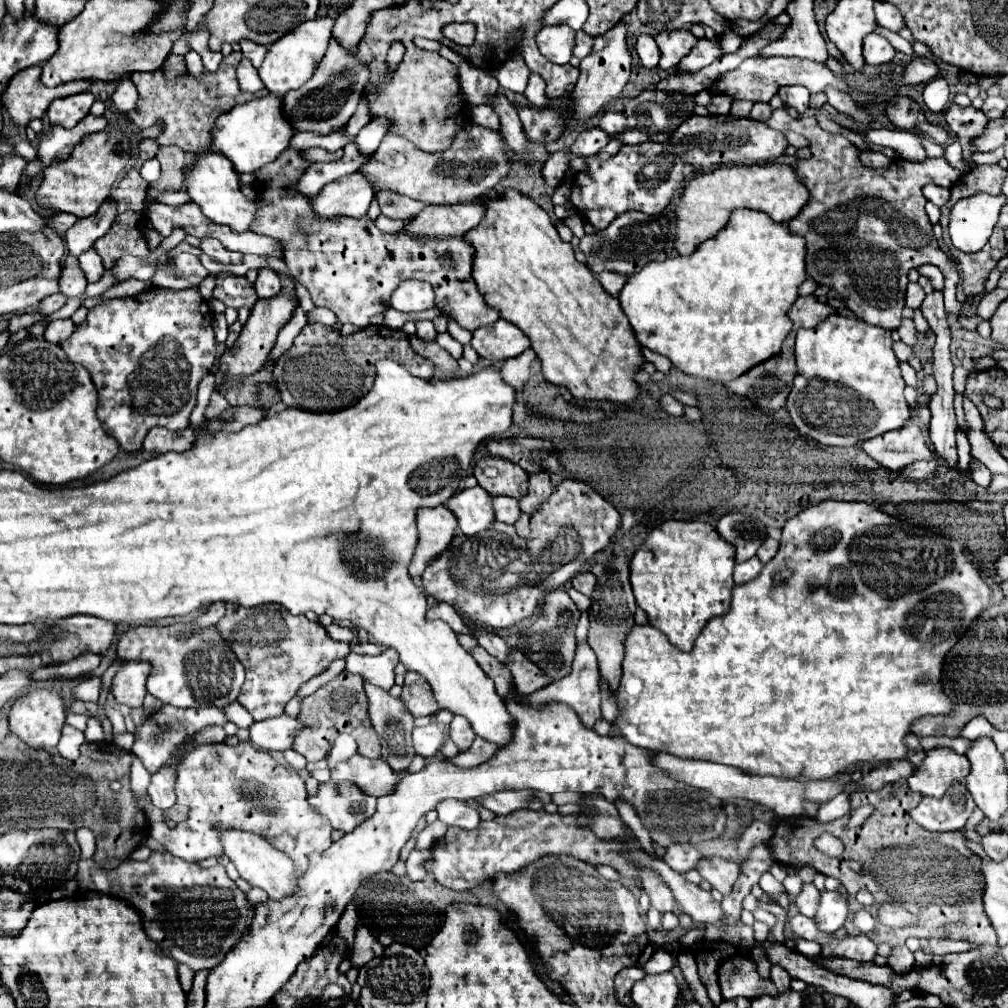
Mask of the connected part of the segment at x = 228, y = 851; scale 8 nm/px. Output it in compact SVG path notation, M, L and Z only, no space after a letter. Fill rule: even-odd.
M221 830L221 844L223 844L223 854L235 864L239 870L239 876L247 880L251 886L263 888L269 898L281 898L287 896L297 888L297 882L301 874L295 872L295 864L277 848L273 848L265 838L251 834L251 832L241 832L241 830Z

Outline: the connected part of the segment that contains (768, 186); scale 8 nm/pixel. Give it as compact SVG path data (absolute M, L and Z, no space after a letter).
M751 164L751 166L719 166L709 174L695 176L683 190L675 208L675 250L681 256L689 256L703 240L713 238L723 224L727 224L731 210L751 208L765 210L773 220L789 222L801 212L809 198L807 188L797 180L797 174L787 164Z

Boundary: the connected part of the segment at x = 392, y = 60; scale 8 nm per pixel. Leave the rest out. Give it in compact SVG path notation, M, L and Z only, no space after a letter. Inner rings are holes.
M393 42L393 46L389 48L389 54L387 54L387 68L389 68L387 72L389 74L393 74L393 68L399 66L403 56L405 56L405 46L401 42Z

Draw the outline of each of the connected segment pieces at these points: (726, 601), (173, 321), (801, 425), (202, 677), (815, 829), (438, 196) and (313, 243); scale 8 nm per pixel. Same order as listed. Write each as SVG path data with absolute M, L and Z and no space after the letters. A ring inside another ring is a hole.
M667 520L655 526L631 560L631 584L637 598L637 606L643 608L649 616L649 624L661 630L667 640L677 646L681 652L691 652L695 638L701 634L703 626L713 616L729 612L731 588L733 588L733 566L735 566L735 548L721 540L719 532L707 522L683 522Z
M151 288L151 290L145 290L137 296L127 296L127 298L117 298L117 300L103 300L101 304L93 306L85 318L85 322L77 324L75 326L75 332L63 342L63 350L65 354L69 356L69 360L85 366L91 374L91 380L99 392L99 406L97 406L97 418L99 422L103 424L105 432L109 436L113 436L119 446L127 452L137 452L143 444L143 438L145 434L153 428L153 426L163 426L167 430L181 430L181 428L187 428L189 426L189 416L197 404L197 384L201 380L201 376L205 376L205 372L211 370L211 366L215 364L215 356L217 356L217 350L215 350L215 332L213 332L213 326L211 326L211 308L209 304L201 298L199 290L197 288L189 288L189 290L165 290L165 288Z
M827 318L825 322L821 322L819 326L811 328L811 330L805 330L801 328L796 334L794 356L797 365L797 376L793 380L793 390L789 392L787 396L787 410L791 414L791 420L793 424L803 432L803 434L809 434L813 440L825 444L825 446L841 446L841 448L847 448L847 446L855 446L855 444L861 444L869 438L875 438L879 434L885 434L885 432L891 432L891 430L897 430L901 428L909 418L911 418L911 408L907 406L905 402L905 396L903 396L903 388L905 388L905 382L901 378L901 372L899 372L899 360L895 358L893 350L893 340L891 340L891 332L885 330L885 328L879 328L879 326L869 326L865 322L855 322L855 326L849 326L849 328L837 328L835 322L831 322L831 318ZM809 380L823 380L823 382L835 382L835 386L841 386L841 388L807 388L807 382Z
M139 626L135 630L129 630L121 636L117 654L123 660L143 660L153 664L147 680L147 692L163 704L171 704L177 708L207 704L225 708L227 704L237 700L241 684L245 680L245 672L241 662L233 656L229 644L221 638L221 634L211 626L195 632L187 642L179 642L179 628L181 626Z
M905 780L887 784L885 788L877 792L853 792L851 808L859 808L863 804L875 806L875 812L867 818L863 826L845 830L851 818L849 814L827 824L821 824L815 818L809 820L809 824L805 826L779 824L767 846L771 848L775 860L783 866L809 864L823 876L837 878L849 890L851 896L855 896L859 890L869 890L875 896L877 904L897 902L897 904L903 904L909 912L919 916L917 928L873 930L869 936L875 942L881 940L881 942L887 942L889 946L897 946L897 944L903 944L909 936L915 936L921 940L923 938L951 938L951 940L967 940L973 946L983 946L983 944L995 946L997 936L993 932L993 926L989 924L989 918L985 916L981 908L981 892L985 884L979 870L981 866L979 856L975 854L975 872L961 872L959 868L955 868L953 858L947 856L951 850L957 850L959 854L963 854L961 860L973 862L973 854L967 848L959 850L959 846L965 844L965 834L963 832L957 834L957 846L955 846L953 834L943 836L943 834L931 834L923 830L909 816L909 810L917 804L915 800L921 800L921 794L911 792ZM821 832L831 832L845 844L845 852L841 858L823 856L819 854L819 850L813 848L813 840ZM933 844L935 844L935 856L925 856L923 852L927 848L933 848ZM849 860L859 860L863 864L863 874L855 874L853 870L849 870L847 868Z
M467 122L457 132L453 144L443 152L425 152L397 134L387 134L373 158L361 168L361 172L375 182L375 194L381 190L393 190L425 204L479 200L481 196L487 196L509 170L511 162L501 134L473 122Z
M289 148L273 164L265 164L265 168L255 172L253 188L257 192L257 218L251 222L251 230L285 244L285 264L293 278L307 288L315 306L333 310L339 324L349 322L365 328L369 326L371 316L389 308L389 296L393 294L395 284L415 278L427 280L433 286L439 312L453 318L463 328L473 332L499 320L499 312L483 300L471 276L475 248L465 236L437 240L417 238L405 232L385 234L369 216L335 216L335 220L323 220L315 216L309 196L287 196L285 190L291 188L307 168L309 162L301 152Z

